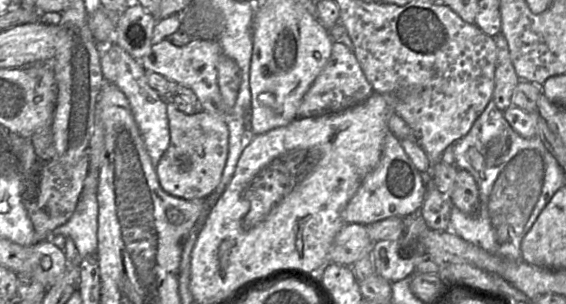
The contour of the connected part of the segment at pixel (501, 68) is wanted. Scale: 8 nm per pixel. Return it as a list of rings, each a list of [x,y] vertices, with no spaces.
[[[500,32],[493,38],[497,47],[497,58],[492,99],[497,108],[503,112],[513,105],[512,94],[520,79],[514,69],[505,36]]]

